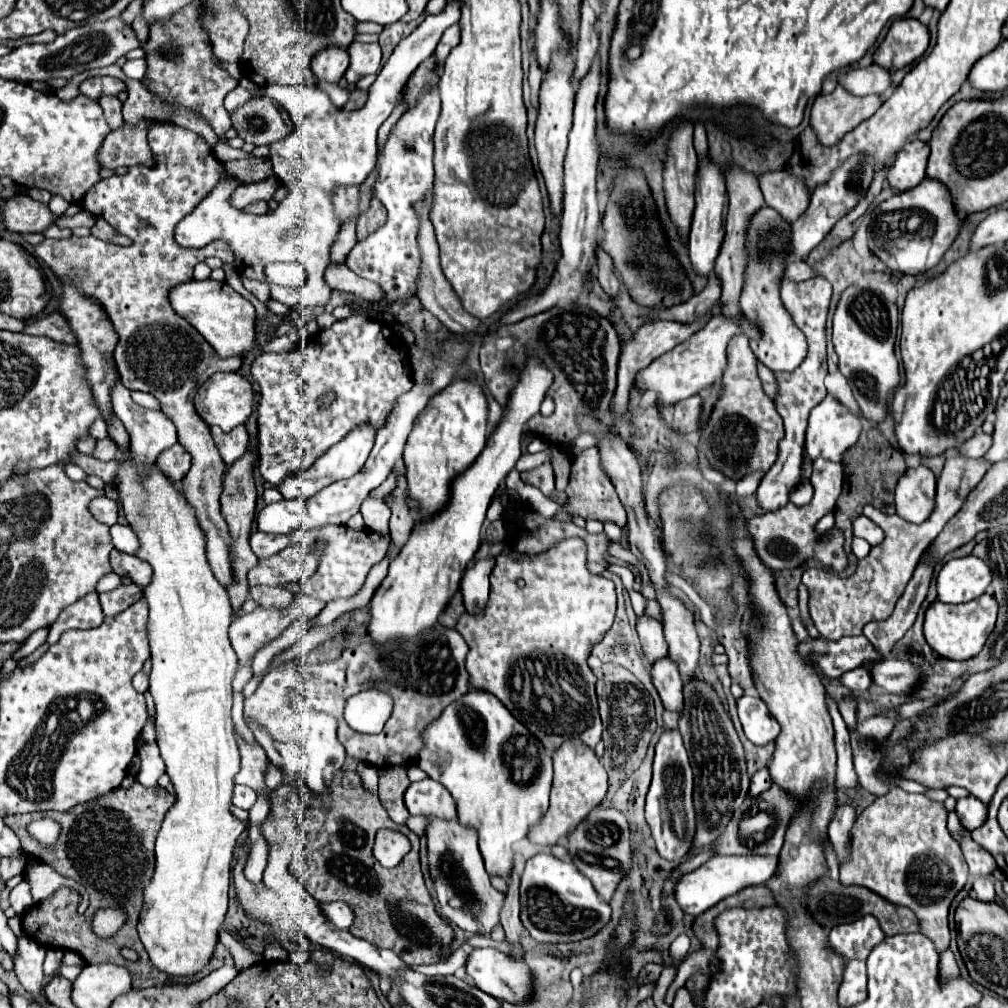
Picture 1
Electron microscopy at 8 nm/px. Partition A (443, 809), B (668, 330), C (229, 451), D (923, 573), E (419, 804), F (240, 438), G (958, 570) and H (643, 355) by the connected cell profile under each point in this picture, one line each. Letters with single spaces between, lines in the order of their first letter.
A E
B H
C F
D
G

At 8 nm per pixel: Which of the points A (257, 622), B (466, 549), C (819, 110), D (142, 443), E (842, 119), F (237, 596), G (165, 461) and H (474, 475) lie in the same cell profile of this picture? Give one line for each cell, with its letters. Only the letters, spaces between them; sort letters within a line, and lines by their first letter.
A
B H
C E
D
F
G

